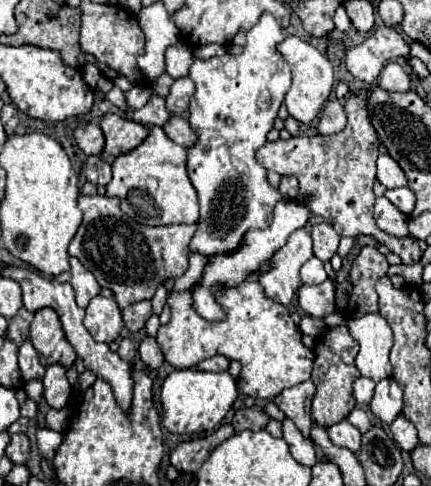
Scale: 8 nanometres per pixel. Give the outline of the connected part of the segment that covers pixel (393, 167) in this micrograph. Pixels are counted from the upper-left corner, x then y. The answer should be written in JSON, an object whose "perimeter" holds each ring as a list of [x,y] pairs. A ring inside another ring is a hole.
{"perimeter":[[[380,155],[378,157],[378,171],[376,171],[376,179],[386,187],[386,189],[394,189],[394,187],[404,187],[406,185],[406,177],[402,173],[402,169],[398,167],[398,163],[390,157],[390,155]]]}

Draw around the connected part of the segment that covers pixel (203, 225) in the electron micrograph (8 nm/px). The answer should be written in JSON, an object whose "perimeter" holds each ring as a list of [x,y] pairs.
{"perimeter":[[[262,13],[260,21],[246,33],[246,37],[248,43],[240,55],[226,53],[210,59],[200,59],[194,55],[190,65],[190,79],[196,83],[196,93],[190,101],[190,125],[198,133],[198,145],[188,149],[188,175],[200,199],[198,231],[190,241],[190,251],[198,251],[206,257],[228,253],[230,249],[242,245],[246,229],[264,229],[270,225],[274,205],[284,199],[280,191],[268,183],[266,169],[262,169],[254,157],[254,153],[266,143],[266,133],[272,129],[278,107],[290,89],[290,67],[286,61],[282,61],[282,55],[276,49],[276,45],[284,41],[284,31],[270,13]]]}

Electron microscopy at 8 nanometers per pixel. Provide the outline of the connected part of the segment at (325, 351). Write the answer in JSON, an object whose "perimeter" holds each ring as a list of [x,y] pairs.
{"perimeter":[[[346,325],[330,327],[324,335],[316,339],[314,347],[314,371],[312,383],[316,385],[316,395],[312,399],[312,421],[324,429],[340,423],[348,417],[348,413],[356,407],[356,399],[352,393],[352,383],[360,377],[360,371],[354,365],[354,357],[358,353],[358,343],[350,337]]]}

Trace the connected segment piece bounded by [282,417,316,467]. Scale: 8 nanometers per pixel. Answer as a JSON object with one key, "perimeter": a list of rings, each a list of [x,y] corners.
{"perimeter":[[[288,417],[282,421],[282,431],[284,431],[282,437],[284,437],[284,441],[288,443],[292,457],[294,457],[298,463],[302,463],[302,465],[312,467],[312,465],[316,463],[316,453],[314,453],[312,441],[304,439],[302,433],[296,429],[296,425],[294,425]]]}

